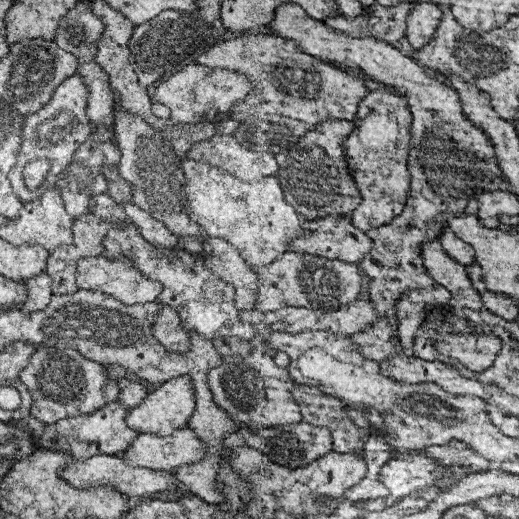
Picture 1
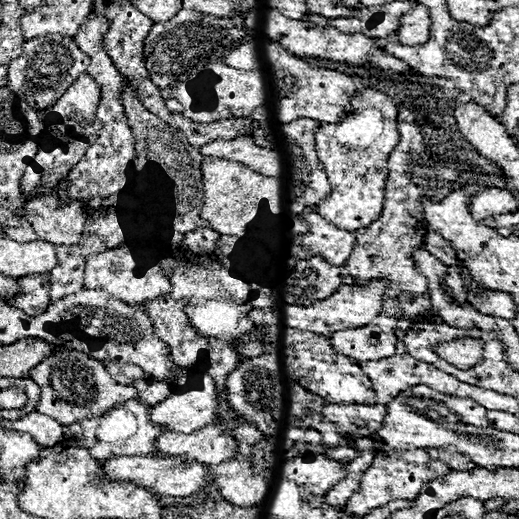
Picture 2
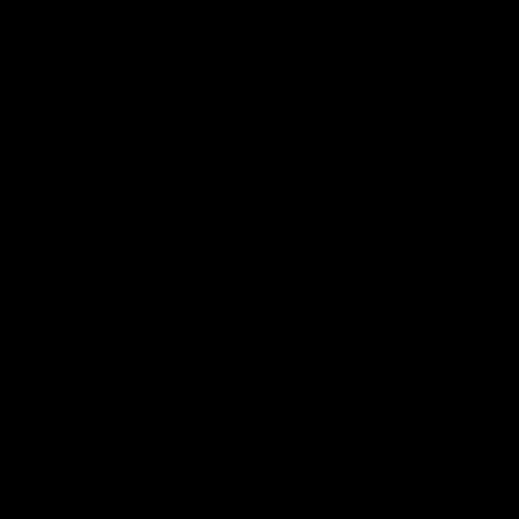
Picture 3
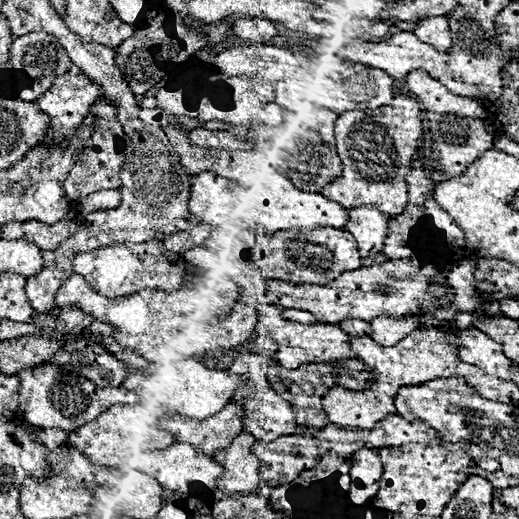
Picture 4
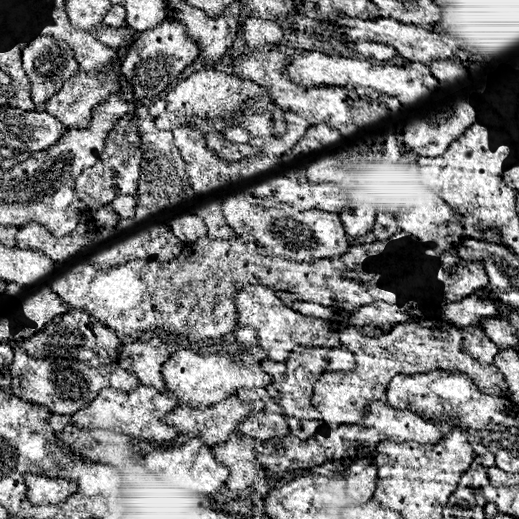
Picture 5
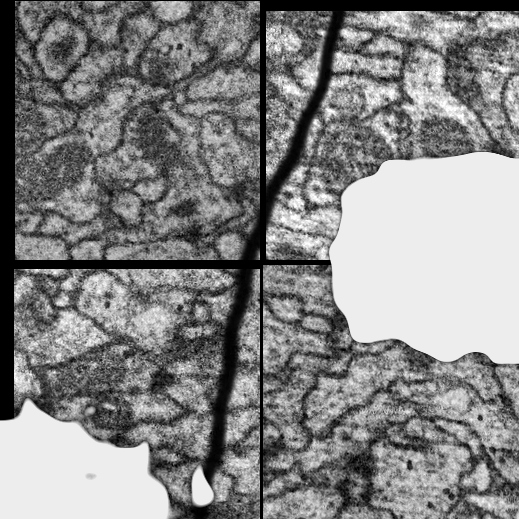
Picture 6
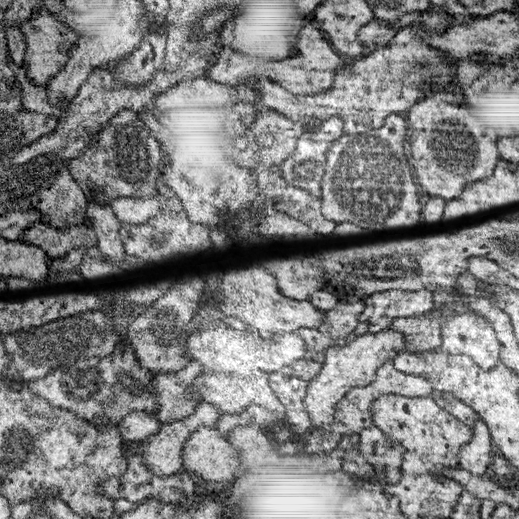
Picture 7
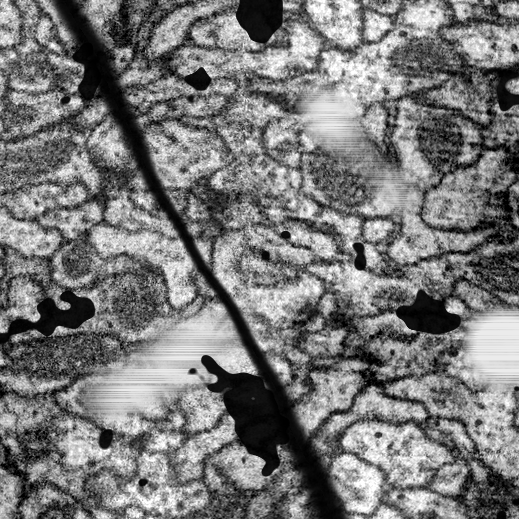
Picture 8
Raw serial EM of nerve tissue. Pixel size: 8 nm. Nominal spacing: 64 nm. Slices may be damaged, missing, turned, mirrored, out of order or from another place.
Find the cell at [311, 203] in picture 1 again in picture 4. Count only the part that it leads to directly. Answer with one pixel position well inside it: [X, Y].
[306, 148]

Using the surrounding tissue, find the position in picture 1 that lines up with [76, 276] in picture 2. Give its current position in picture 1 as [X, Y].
[69, 276]

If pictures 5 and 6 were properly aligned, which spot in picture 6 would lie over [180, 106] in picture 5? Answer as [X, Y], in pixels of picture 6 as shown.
[203, 97]

